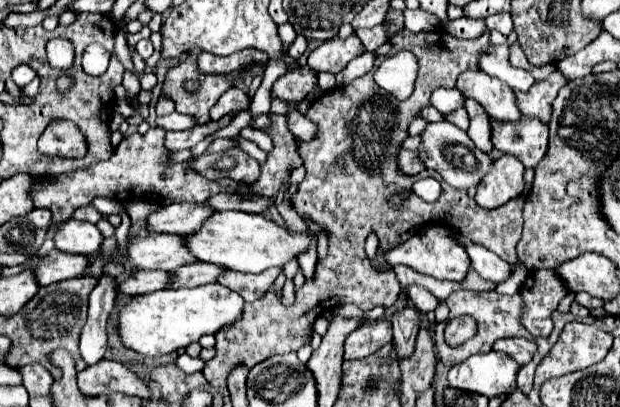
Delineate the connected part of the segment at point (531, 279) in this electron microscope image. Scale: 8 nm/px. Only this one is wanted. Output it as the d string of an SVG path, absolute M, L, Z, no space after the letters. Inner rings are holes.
M539 269L527 275L519 293L523 295L521 323L533 337L547 337L553 331L551 315L559 301L569 293L565 283L551 271Z

